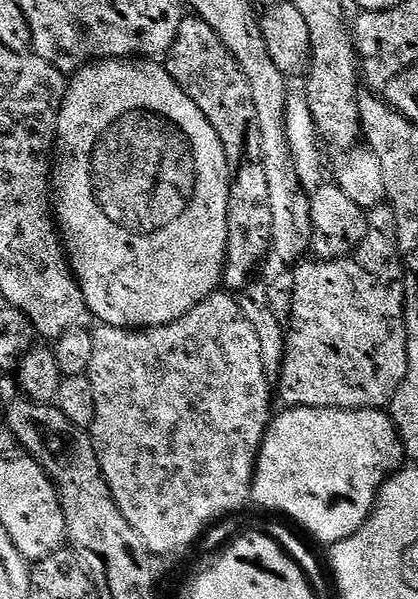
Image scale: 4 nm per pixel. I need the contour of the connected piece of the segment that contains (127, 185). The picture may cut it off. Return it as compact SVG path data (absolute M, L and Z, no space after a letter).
M108 58L83 67L70 79L63 107L59 110L57 149L53 154L51 188L53 213L65 253L83 289L92 315L104 326L126 330L146 330L148 326L164 326L185 316L197 304L220 289L223 281L223 261L227 255L227 217L231 191L231 166L227 163L221 136L213 132L213 124L205 120L205 112L185 96L185 92L169 76L166 65L155 60Z

